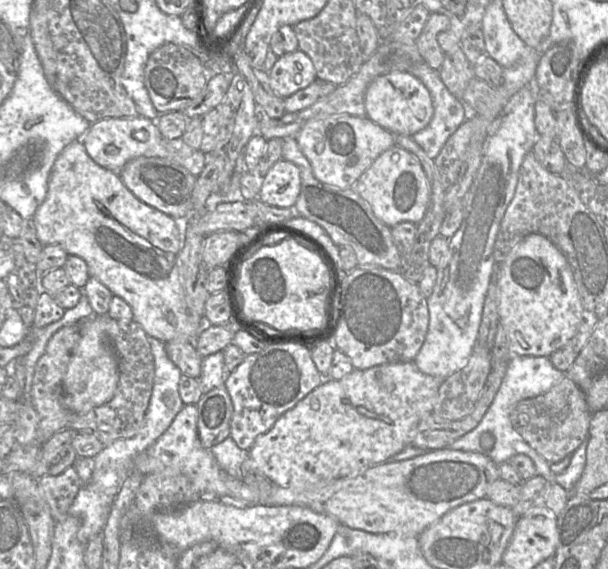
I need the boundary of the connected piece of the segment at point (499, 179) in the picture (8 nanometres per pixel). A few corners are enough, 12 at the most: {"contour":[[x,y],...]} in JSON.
{"contour":[[535,77],[484,143],[413,362],[444,380],[478,339],[494,244],[535,126]]}

